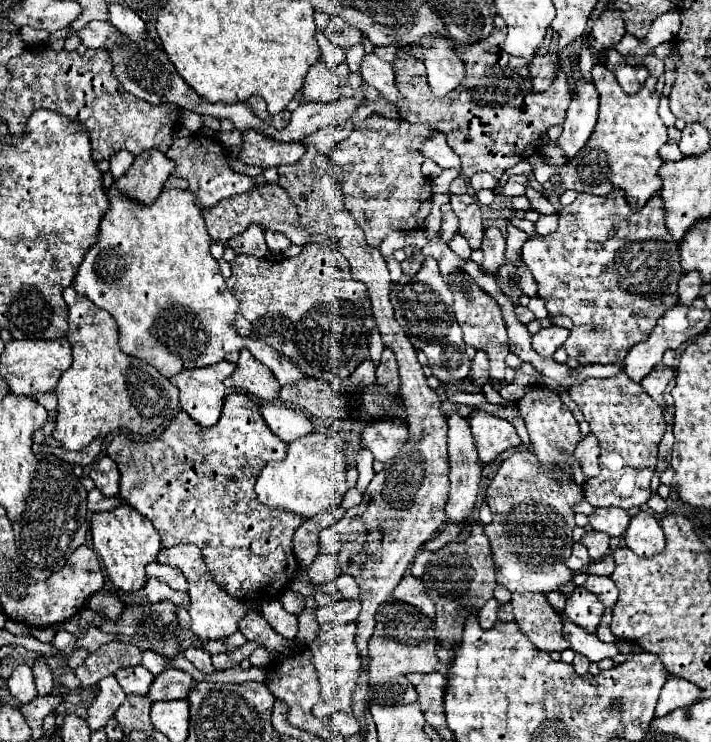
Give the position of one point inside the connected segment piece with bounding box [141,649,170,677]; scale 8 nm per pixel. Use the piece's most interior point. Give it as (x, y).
(155, 663)

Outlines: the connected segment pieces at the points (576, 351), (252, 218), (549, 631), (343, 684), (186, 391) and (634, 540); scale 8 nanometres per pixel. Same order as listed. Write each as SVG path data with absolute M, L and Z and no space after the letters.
M613 190L609 192L607 196L591 196L591 194L577 194L575 202L565 206L559 214L559 226L553 234L547 234L547 236L533 236L531 240L527 240L523 244L523 260L525 264L529 266L537 286L539 286L539 296L543 298L545 302L545 308L549 310L549 314L555 314L555 316L569 316L571 322L573 322L573 328L571 328L571 334L565 342L565 350L569 352L571 358L577 358L583 366L585 364L609 364L609 362L615 362L615 360L623 360L625 354L629 352L631 346L635 346L637 342L641 340L647 340L649 332L655 328L657 324L657 318L669 310L671 306L677 304L677 282L679 278L683 276L683 270L681 270L681 264L679 264L679 248L677 244L673 242L671 234L665 230L665 210L661 206L661 200L659 196L653 196L641 210L631 210L625 196L619 192L619 190Z
M269 182L257 184L251 192L225 198L219 204L215 204L213 208L203 208L203 218L205 218L205 226L209 230L211 242L219 242L219 244L227 244L233 236L245 232L245 228L249 228L249 224L257 224L263 230L281 232L297 246L307 244L307 240L311 236L305 228L299 228L299 222L297 222L299 214L297 214L295 204L287 196L287 192L281 186L269 184Z
M541 592L513 594L511 606L515 622L539 650L551 654L569 648L569 642L561 634L561 618Z
M355 622L351 624L339 624L339 626L321 626L321 632L317 640L309 646L311 650L311 662L317 670L317 678L321 684L321 696L319 702L313 706L313 716L317 718L331 718L335 712L351 712L351 694L355 690L355 682L359 676L359 652L355 644Z
M223 360L211 366L185 370L169 378L179 388L181 408L197 424L201 426L217 424L225 402L223 380L231 376L233 370L235 370L235 364Z
M639 512L631 518L629 528L623 534L625 544L637 556L655 556L665 548L665 534L655 516L647 512Z

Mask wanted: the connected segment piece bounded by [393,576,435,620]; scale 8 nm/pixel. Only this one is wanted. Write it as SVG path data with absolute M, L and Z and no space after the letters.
M405 576L405 578L397 584L397 588L393 590L393 598L415 606L419 612L423 612L425 616L429 616L431 620L435 620L435 604L433 604L433 600L427 596L425 586L423 586L423 582L421 582L419 578Z

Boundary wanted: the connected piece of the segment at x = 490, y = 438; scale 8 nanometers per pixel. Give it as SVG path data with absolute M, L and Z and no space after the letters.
M475 410L473 416L469 418L469 424L471 424L471 434L477 446L479 460L483 464L491 464L501 452L521 444L521 438L517 436L513 424L495 418L485 410Z

